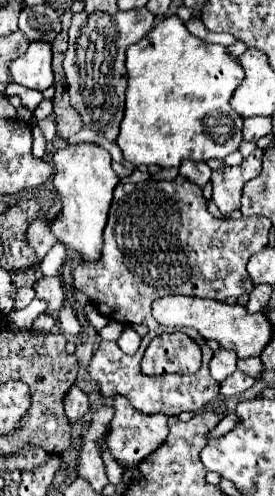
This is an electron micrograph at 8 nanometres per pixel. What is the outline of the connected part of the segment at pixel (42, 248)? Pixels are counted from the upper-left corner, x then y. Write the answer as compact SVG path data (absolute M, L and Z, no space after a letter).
M42 216L40 220L32 222L26 232L28 243L36 250L38 258L44 258L48 254L48 250L58 242L58 238L50 230L50 224L54 222L54 218L56 216L50 216L50 218Z

